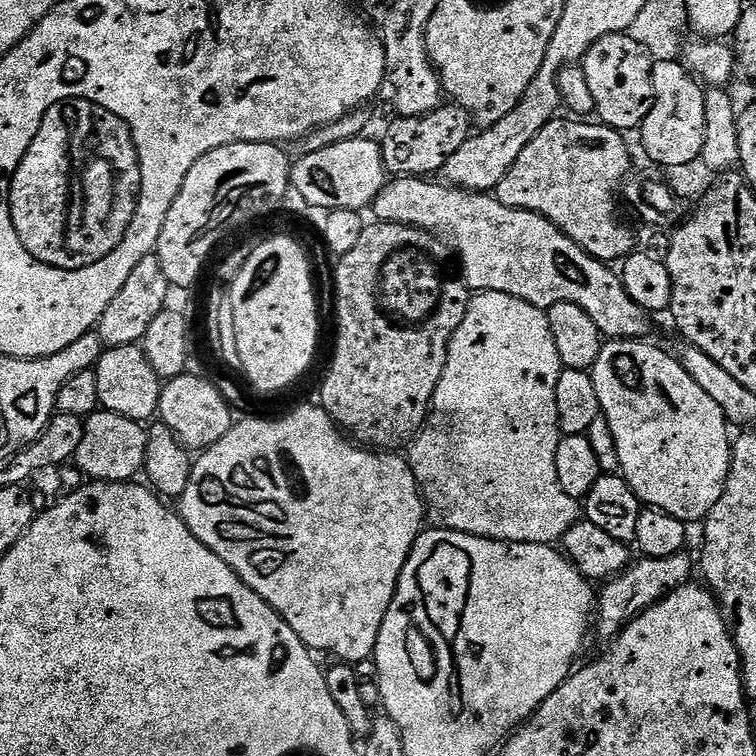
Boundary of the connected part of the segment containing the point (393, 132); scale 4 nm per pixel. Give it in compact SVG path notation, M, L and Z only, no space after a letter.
M441 106L424 116L401 116L393 121L379 146L385 173L396 178L428 178L431 172L432 175L439 173L440 168L446 166L446 158L455 154L458 146L462 146L474 132L468 113L455 106Z

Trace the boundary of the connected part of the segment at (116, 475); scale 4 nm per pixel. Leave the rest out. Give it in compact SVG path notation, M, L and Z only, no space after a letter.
M103 410L93 412L84 420L82 442L76 451L74 464L77 464L92 482L118 484L139 477L136 475L141 475L149 437L144 428L141 421L122 418L122 414Z

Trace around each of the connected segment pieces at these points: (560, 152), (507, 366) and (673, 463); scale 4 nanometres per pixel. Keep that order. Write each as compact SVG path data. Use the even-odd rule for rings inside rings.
M557 118L547 124L536 135L534 142L522 150L522 155L514 166L498 182L494 190L497 200L506 206L526 210L546 218L558 230L562 230L574 241L583 252L593 256L596 260L605 262L623 261L624 257L631 256L634 251L632 232L620 221L616 213L616 196L621 195L622 189L629 179L628 171L632 168L632 160L628 157L628 148L624 145L625 137L615 128L607 128L599 122L577 122L575 119Z
M481 292L473 295L468 301L466 318L462 318L462 326L454 334L448 347L446 370L442 370L442 378L432 395L432 407L426 421L426 427L411 445L410 463L416 481L420 483L420 491L426 501L426 516L435 527L449 528L455 532L465 532L471 536L481 536L491 540L505 540L511 544L551 544L563 541L565 534L582 519L581 501L570 498L566 490L562 490L562 482L558 482L558 446L562 439L558 422L558 378L562 365L558 358L558 346L554 346L554 334L550 334L548 313L543 308L535 308L530 302L522 302L522 298L514 298L501 292Z
M612 338L598 354L598 362L594 362L590 375L594 390L598 390L602 418L610 426L610 434L614 434L614 446L618 446L619 475L624 477L630 490L634 490L641 505L657 508L685 522L700 522L714 510L728 481L733 446L730 436L728 440L730 425L718 402L686 374L675 355L648 342L644 338Z

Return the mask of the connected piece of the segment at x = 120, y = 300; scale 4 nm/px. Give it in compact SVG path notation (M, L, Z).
M153 254L142 258L126 284L118 290L118 298L104 308L104 313L98 325L100 343L105 349L126 346L127 344L140 344L146 330L150 330L150 322L158 318L158 314L169 307L168 292L170 285L166 278L166 270L162 270L162 262Z

